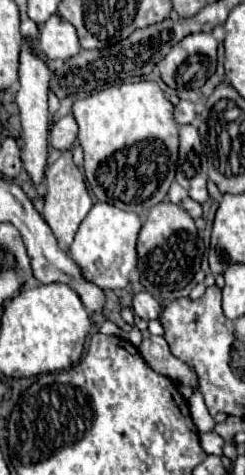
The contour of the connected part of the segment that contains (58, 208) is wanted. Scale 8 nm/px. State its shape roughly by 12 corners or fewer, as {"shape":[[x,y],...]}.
{"shape":[[71,151],[47,165],[43,219],[69,251],[93,201]]}

